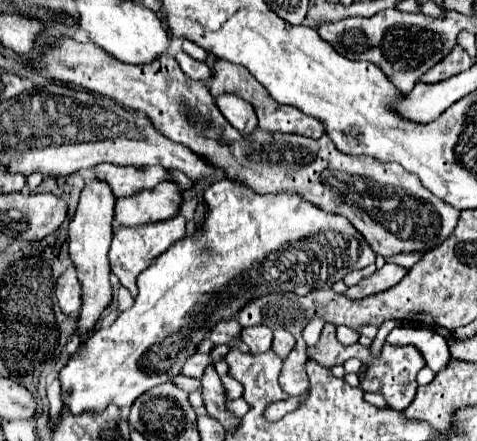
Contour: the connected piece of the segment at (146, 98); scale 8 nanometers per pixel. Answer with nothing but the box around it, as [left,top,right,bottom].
[33,38,459,254]

